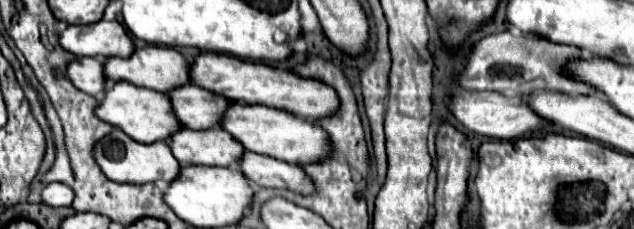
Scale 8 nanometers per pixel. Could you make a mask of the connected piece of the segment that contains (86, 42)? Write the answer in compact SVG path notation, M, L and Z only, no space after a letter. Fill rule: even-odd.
M100 20L88 26L64 26L60 30L60 44L76 56L130 56L134 52L132 38L116 20Z

